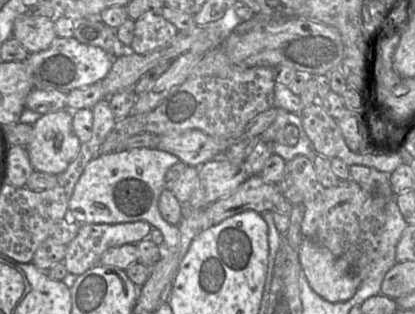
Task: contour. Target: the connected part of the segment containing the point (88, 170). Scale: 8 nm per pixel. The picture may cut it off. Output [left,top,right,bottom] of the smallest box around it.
[68,148,179,249]

